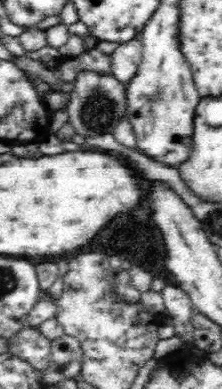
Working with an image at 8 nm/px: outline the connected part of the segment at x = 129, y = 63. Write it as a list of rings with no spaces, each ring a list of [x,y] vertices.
[[[136,38],[122,41],[113,51],[112,76],[125,83],[135,75],[142,58],[142,41]]]

